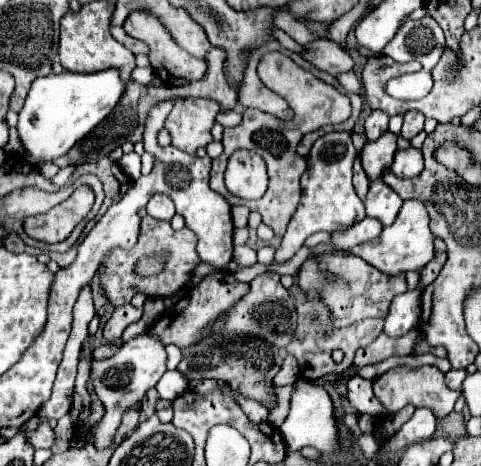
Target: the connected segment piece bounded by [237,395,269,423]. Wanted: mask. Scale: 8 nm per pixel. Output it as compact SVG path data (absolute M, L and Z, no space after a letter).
M237 395L237 399L239 399L241 409L245 411L245 415L247 415L253 423L263 423L263 421L267 421L269 411L267 411L265 407L261 407L257 401L249 401L249 399L241 397L241 395Z

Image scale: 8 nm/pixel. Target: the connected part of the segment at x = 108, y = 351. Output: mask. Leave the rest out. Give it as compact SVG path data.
M107 343L107 345L99 345L99 347L93 349L93 359L101 361L101 359L111 357L111 355L117 353L117 351L119 351L119 345L111 345L111 343Z

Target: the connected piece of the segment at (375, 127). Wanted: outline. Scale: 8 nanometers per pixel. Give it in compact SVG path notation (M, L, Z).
M373 111L367 121L365 121L365 135L369 141L375 141L377 137L381 137L385 131L387 131L387 121L389 121L389 115L385 111Z

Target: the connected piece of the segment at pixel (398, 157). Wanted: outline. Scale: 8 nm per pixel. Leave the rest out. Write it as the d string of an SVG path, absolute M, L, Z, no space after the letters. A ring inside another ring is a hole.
M409 147L395 153L393 165L391 165L393 175L397 175L399 179L411 179L411 177L417 177L421 171L423 171L423 155L419 149Z

